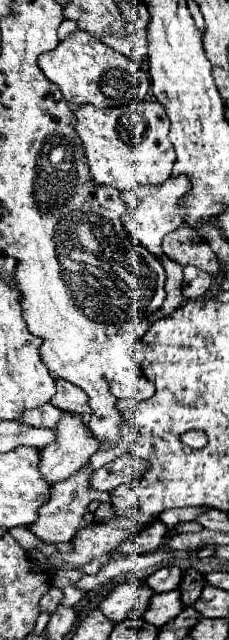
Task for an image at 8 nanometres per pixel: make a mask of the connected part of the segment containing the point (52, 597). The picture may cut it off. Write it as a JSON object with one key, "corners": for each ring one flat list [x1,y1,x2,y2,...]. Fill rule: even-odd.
{"corners":[[49,588,49,592,39,602,39,608,45,610,45,612,49,612,49,614,53,614,55,608,59,606,59,600,61,598,63,598,63,592,59,588]]}

